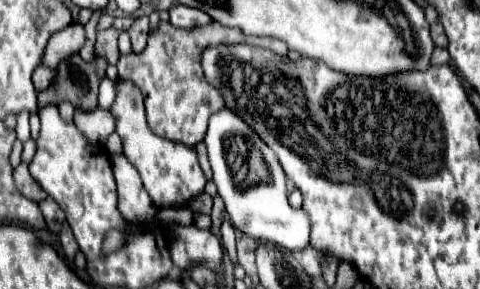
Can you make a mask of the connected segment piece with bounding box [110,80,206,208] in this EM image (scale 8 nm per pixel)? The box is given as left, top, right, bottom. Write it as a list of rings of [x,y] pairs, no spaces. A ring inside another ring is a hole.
[[[118,80],[118,96],[112,106],[112,116],[116,118],[116,132],[124,144],[124,156],[138,170],[146,192],[150,194],[154,206],[158,208],[186,208],[198,194],[204,192],[204,172],[198,164],[196,150],[184,144],[158,138],[150,132],[144,114],[144,102],[140,90],[126,80]]]

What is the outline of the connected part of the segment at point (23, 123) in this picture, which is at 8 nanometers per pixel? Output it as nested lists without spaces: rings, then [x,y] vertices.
[[[21,112],[17,116],[17,125],[15,130],[16,130],[17,138],[22,142],[26,142],[31,138],[29,117],[30,114],[28,112]]]

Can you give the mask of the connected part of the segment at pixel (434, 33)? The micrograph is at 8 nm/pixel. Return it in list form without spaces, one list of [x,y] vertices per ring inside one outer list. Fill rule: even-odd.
[[[426,6],[426,18],[428,18],[428,22],[430,22],[430,36],[432,36],[434,44],[440,46],[440,48],[446,48],[446,46],[448,46],[448,38],[446,38],[446,34],[444,34],[442,24],[440,24],[440,20],[438,20],[438,16],[436,16],[436,10],[432,10],[432,6]]]

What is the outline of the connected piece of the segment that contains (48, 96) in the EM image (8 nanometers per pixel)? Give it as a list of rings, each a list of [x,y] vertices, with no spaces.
[[[78,54],[66,58],[58,68],[58,76],[54,84],[38,94],[38,110],[48,104],[70,102],[74,108],[84,112],[92,112],[98,108],[98,86],[106,76],[108,60],[94,58],[92,62],[84,62]]]

